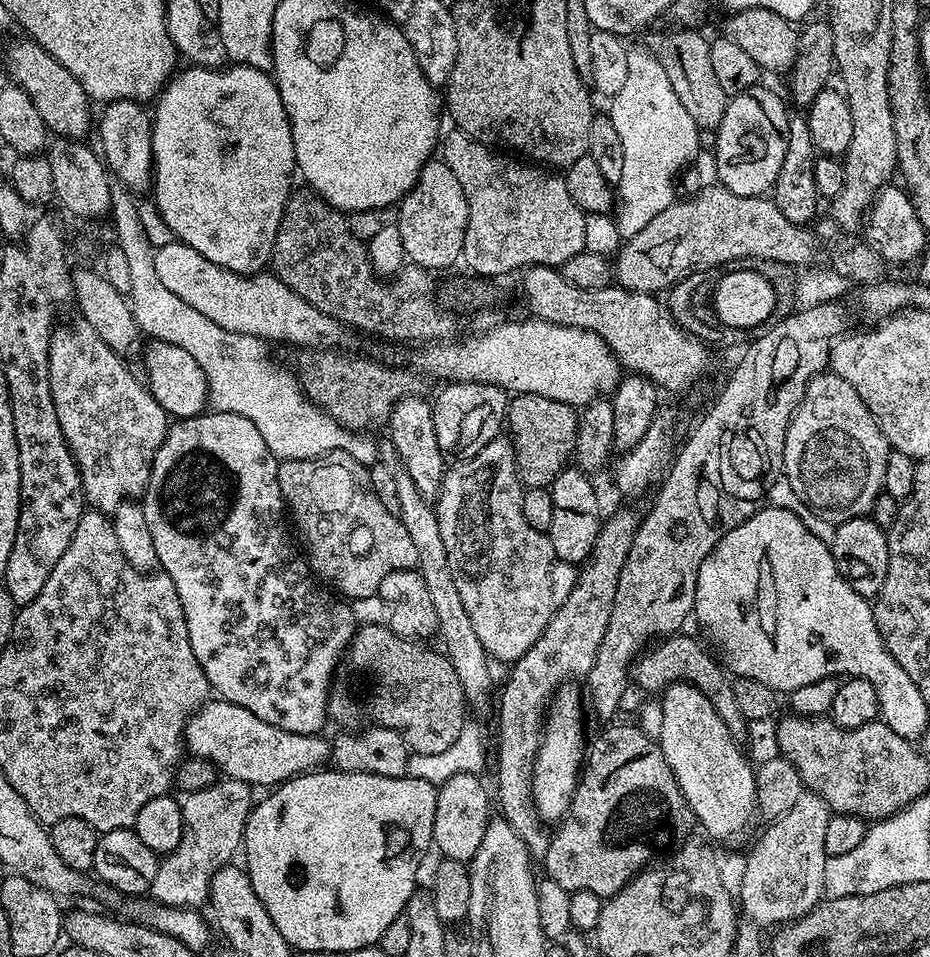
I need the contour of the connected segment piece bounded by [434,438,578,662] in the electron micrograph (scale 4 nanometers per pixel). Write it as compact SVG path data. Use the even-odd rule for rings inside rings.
M494 439L486 446L482 446L482 450L478 450L478 454L474 454L474 458L461 460L453 465L453 468L451 465L445 471L440 490L434 497L438 530L442 534L442 543L446 546L450 574L454 578L454 586L458 586L458 598L462 598L462 606L466 608L466 614L470 616L470 622L474 626L474 634L478 634L478 642L482 642L485 652L493 661L508 660L507 662L514 662L518 658L522 658L522 654L526 654L526 650L530 650L530 646L534 646L534 642L538 642L538 638L542 634L542 630L546 630L550 618L554 618L554 614L562 606L562 602L566 602L570 590L574 590L576 585L578 568L577 565L558 558L558 554L554 554L554 546L550 546L547 535L534 530L534 526L530 526L526 523L526 518L522 518L522 506L520 505L522 485L520 476L516 473L516 455L512 449L511 439Z

